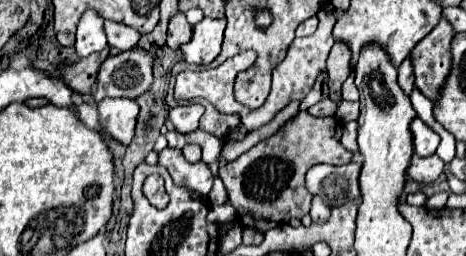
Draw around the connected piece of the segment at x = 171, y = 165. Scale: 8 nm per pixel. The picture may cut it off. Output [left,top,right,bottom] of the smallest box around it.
[159,148,213,194]

